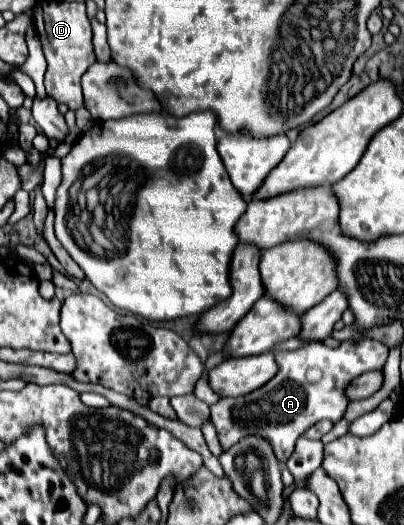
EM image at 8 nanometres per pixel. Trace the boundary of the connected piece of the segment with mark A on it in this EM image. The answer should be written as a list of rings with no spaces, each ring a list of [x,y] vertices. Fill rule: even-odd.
[[[344,340],[338,348],[328,348],[322,342],[312,342],[294,352],[276,352],[278,374],[270,382],[246,396],[220,398],[214,406],[210,406],[212,424],[218,430],[224,450],[228,450],[244,436],[260,434],[272,440],[276,458],[286,464],[288,456],[294,452],[296,440],[312,424],[320,420],[342,420],[350,402],[346,396],[346,386],[356,376],[382,368],[386,356],[388,348],[378,340]]]

